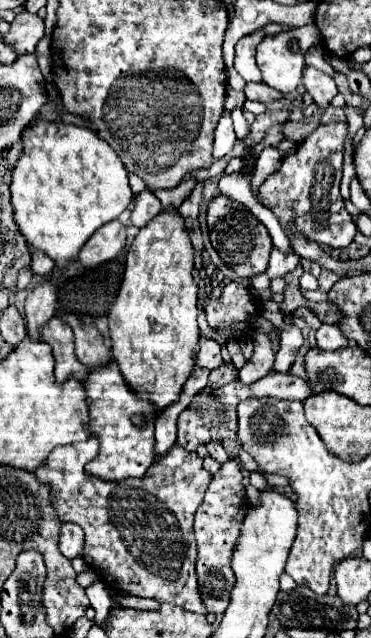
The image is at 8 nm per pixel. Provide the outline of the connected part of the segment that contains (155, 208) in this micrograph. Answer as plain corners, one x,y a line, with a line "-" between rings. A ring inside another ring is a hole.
141,192
139,196
135,196
135,200
137,200
137,204
133,208
131,222
137,228
143,228
149,220
153,220
155,216
159,216
161,210
163,210
159,198
155,194
151,194
151,192

